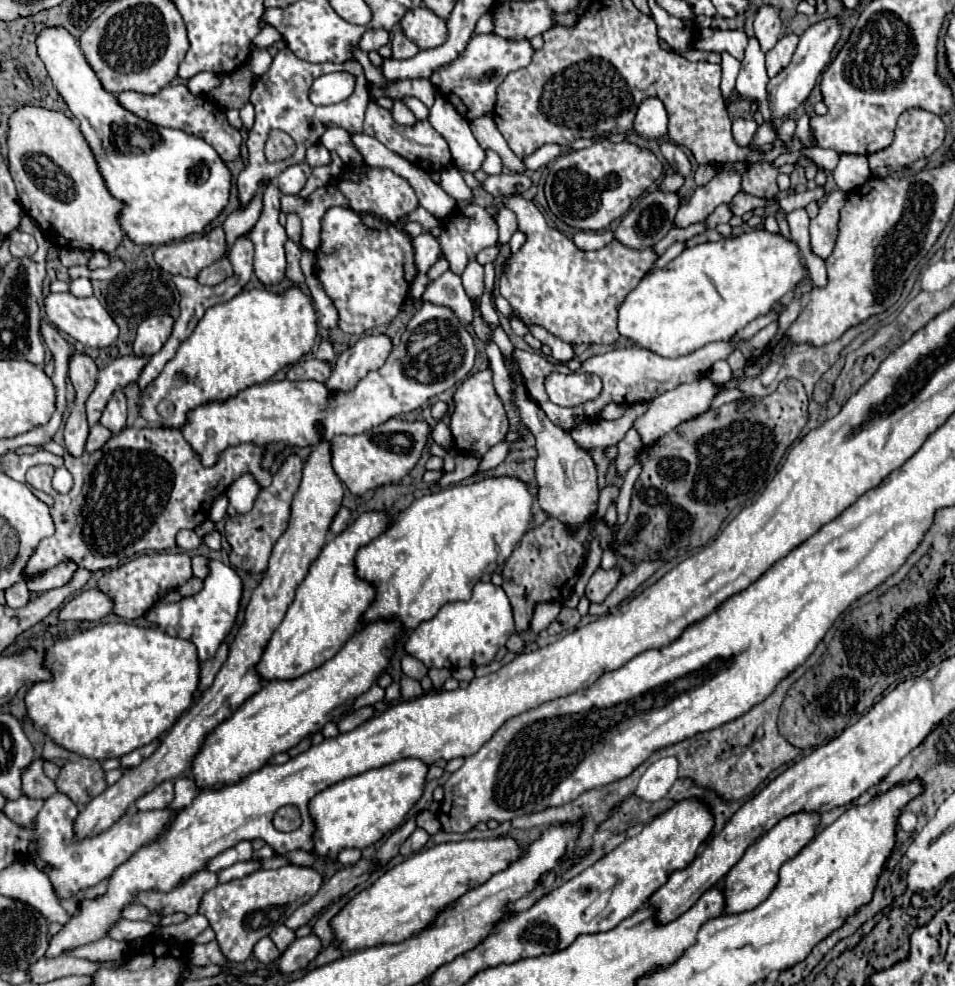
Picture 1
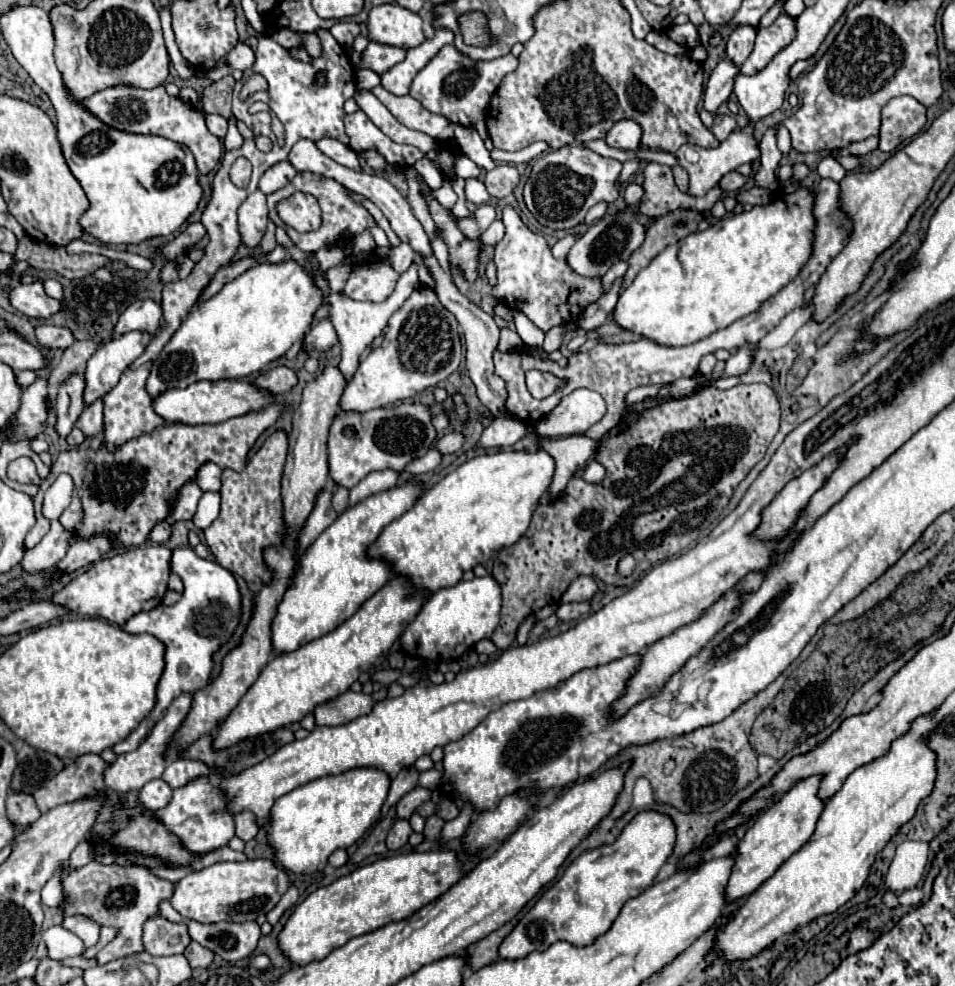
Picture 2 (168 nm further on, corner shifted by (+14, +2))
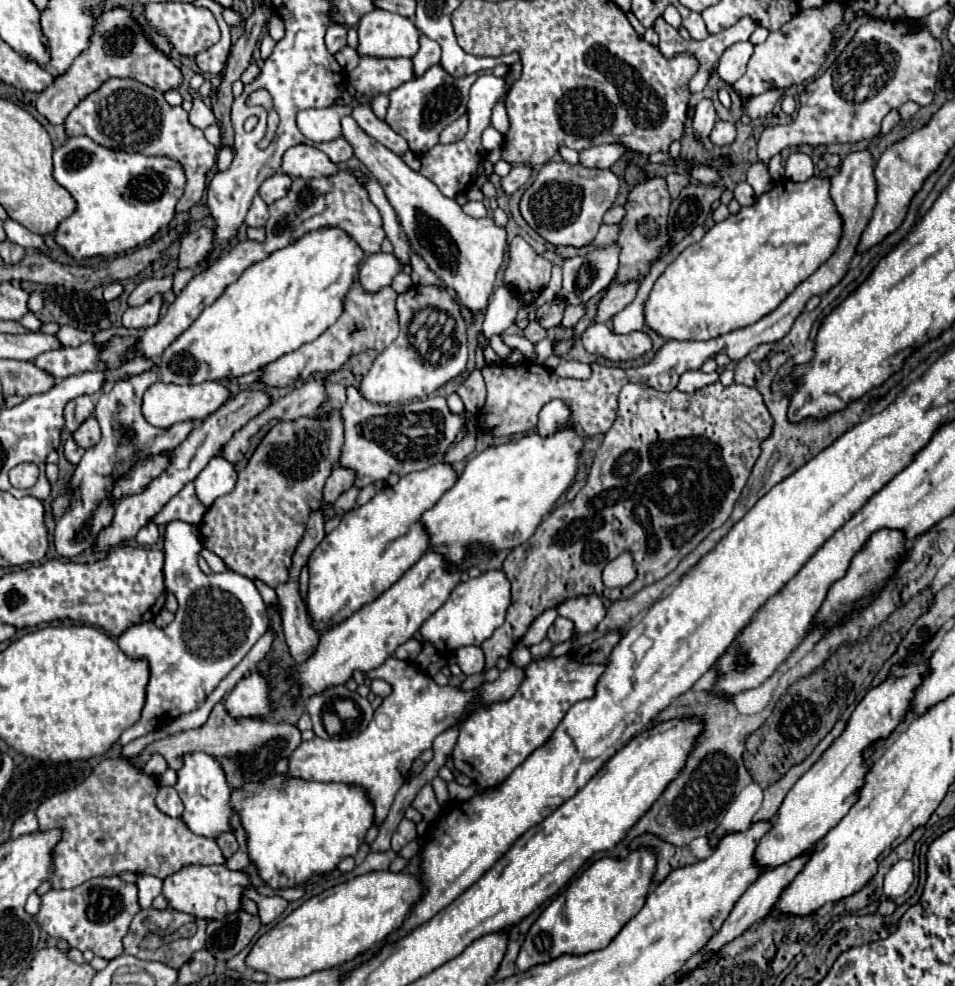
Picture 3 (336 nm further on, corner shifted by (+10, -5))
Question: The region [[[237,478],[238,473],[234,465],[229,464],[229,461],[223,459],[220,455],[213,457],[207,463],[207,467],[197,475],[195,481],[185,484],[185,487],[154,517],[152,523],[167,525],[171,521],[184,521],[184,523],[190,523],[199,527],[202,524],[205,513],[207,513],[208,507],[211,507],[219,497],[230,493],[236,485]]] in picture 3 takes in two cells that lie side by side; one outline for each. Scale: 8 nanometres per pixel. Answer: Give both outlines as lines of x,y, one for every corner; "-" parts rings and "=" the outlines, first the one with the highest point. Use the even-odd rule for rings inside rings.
220,455
213,457
207,467
197,475
195,492
201,504
211,507
219,497
227,495
236,485
238,473
234,465
=
189,482
154,517
152,523
167,525
171,521
184,521
184,523
190,523
199,527
202,524
205,513
207,513
207,509
208,507
201,504
201,501
197,497
195,484

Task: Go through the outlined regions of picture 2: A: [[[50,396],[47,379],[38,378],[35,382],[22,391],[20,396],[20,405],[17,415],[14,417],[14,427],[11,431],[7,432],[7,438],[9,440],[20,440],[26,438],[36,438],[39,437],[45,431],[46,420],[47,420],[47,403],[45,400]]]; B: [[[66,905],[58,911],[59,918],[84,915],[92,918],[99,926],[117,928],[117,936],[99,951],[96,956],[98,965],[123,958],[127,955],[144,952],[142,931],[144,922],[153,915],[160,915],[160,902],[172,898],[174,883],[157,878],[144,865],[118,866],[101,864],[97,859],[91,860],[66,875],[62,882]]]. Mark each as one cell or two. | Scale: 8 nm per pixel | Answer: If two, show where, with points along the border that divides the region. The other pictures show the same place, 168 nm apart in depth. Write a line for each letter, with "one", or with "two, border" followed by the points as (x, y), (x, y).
A: one
B: one

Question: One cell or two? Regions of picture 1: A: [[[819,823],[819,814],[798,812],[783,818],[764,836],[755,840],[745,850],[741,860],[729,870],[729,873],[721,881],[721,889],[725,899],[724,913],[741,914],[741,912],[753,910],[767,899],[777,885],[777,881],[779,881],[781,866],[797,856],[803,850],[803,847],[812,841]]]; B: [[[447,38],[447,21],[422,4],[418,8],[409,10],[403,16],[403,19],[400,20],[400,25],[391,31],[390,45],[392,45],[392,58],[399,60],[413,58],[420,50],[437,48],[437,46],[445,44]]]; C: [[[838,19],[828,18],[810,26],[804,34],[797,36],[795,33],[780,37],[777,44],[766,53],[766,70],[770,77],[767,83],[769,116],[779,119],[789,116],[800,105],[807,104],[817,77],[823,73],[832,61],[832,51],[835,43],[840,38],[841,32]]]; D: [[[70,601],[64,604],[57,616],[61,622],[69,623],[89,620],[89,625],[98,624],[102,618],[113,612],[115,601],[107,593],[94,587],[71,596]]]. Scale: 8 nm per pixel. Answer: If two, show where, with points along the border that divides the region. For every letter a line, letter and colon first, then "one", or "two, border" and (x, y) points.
A: one
B: two, border (399, 25), (401, 31), (420, 49)
C: two, border (800, 36), (789, 62), (775, 75), (770, 77)
D: one

